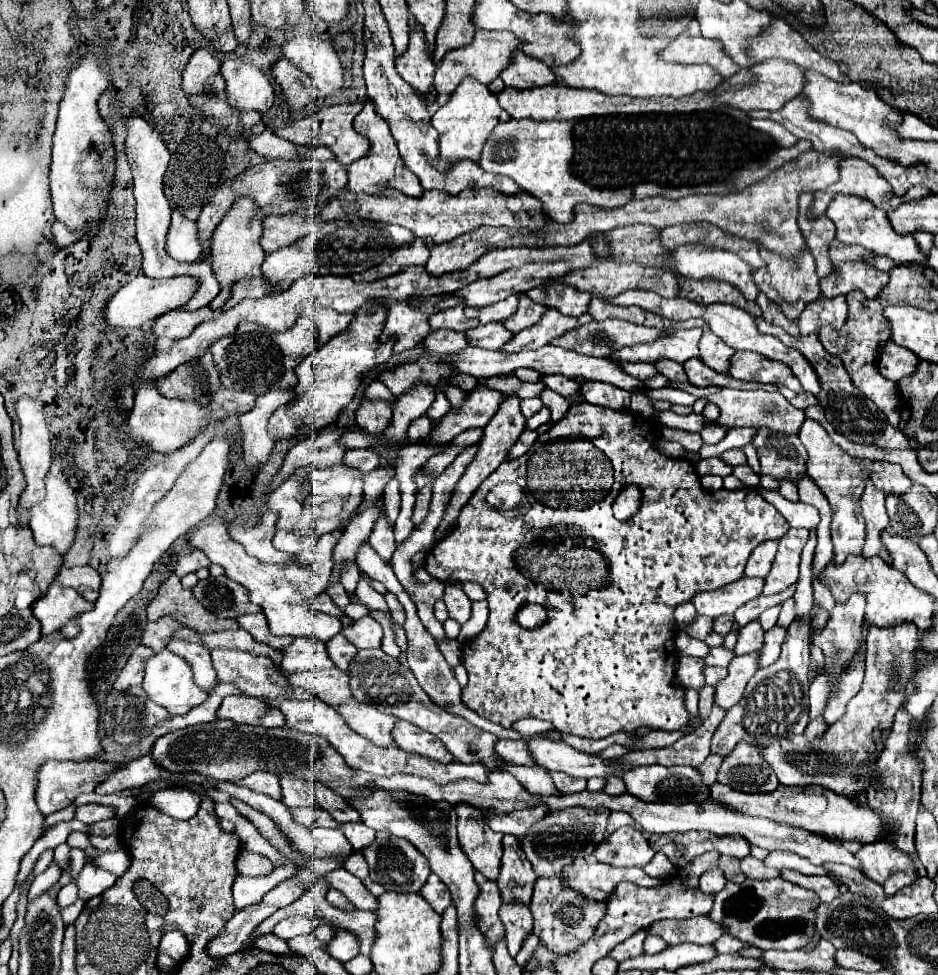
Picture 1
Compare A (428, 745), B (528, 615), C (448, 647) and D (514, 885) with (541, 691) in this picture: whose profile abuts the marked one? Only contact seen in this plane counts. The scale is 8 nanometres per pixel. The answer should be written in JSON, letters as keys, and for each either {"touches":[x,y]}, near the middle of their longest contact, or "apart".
{"A":"apart","B":{"touches":[538,625]},"C":{"touches":[462,653]},"D":"apart"}

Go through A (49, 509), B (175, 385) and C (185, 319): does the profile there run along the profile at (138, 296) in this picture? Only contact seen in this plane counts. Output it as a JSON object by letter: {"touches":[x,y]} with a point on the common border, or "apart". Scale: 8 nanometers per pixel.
{"A":"apart","B":"apart","C":{"touches":[162,315]}}

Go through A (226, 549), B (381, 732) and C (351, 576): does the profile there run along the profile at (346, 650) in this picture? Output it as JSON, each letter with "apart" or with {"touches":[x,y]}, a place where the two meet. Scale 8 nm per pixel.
{"A":{"touches":[332,637]},"B":{"touches":[340,668]},"C":"apart"}

